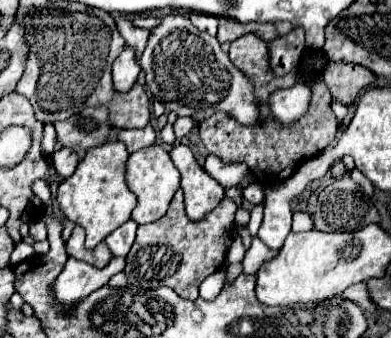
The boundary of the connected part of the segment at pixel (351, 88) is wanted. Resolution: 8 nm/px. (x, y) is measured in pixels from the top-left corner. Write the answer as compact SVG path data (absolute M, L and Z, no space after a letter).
M329 62L325 68L323 82L327 84L327 88L331 90L331 96L337 102L349 106L365 88L375 84L375 76L363 66Z

